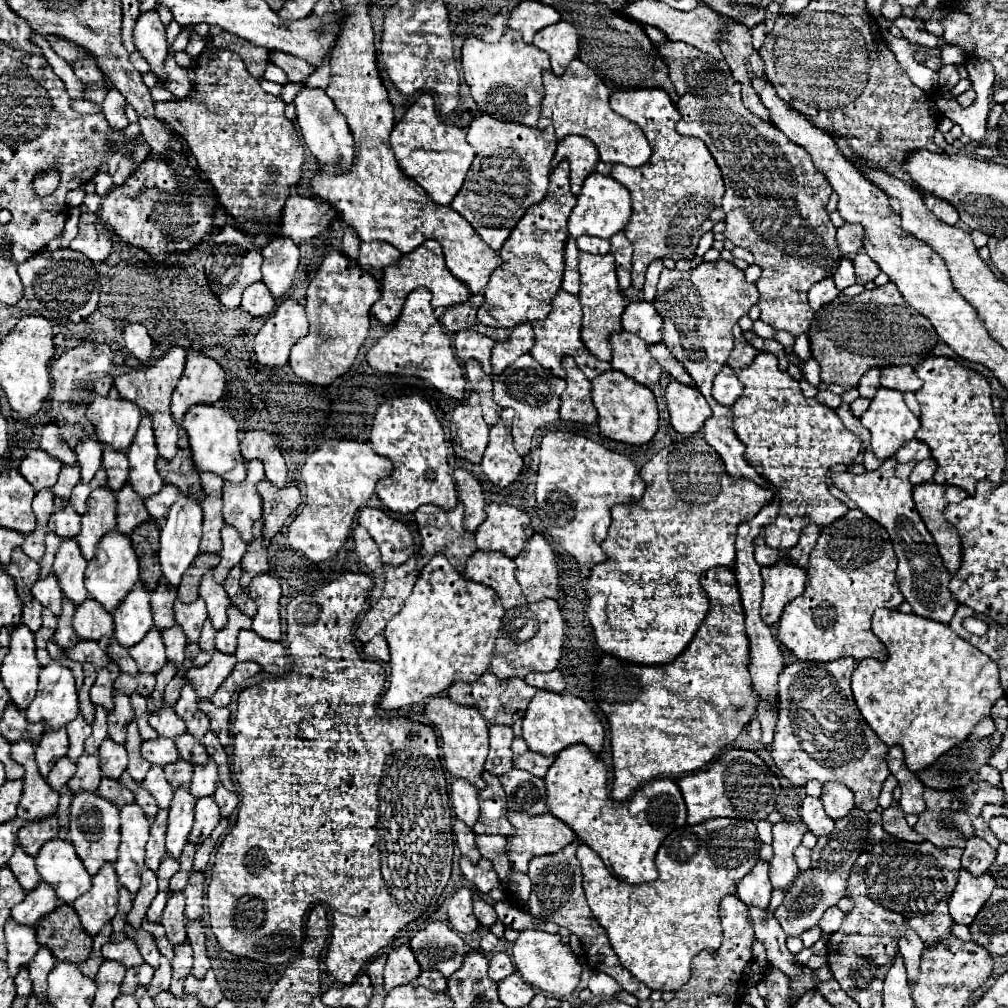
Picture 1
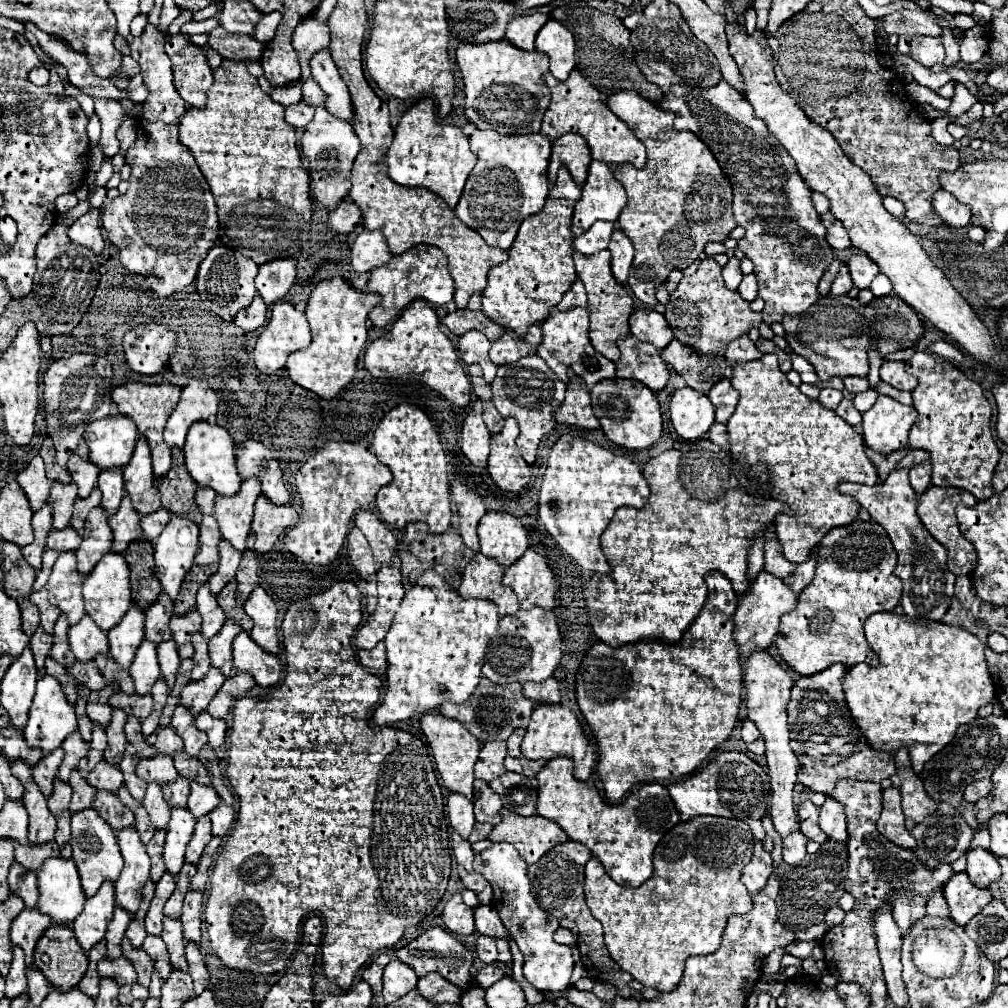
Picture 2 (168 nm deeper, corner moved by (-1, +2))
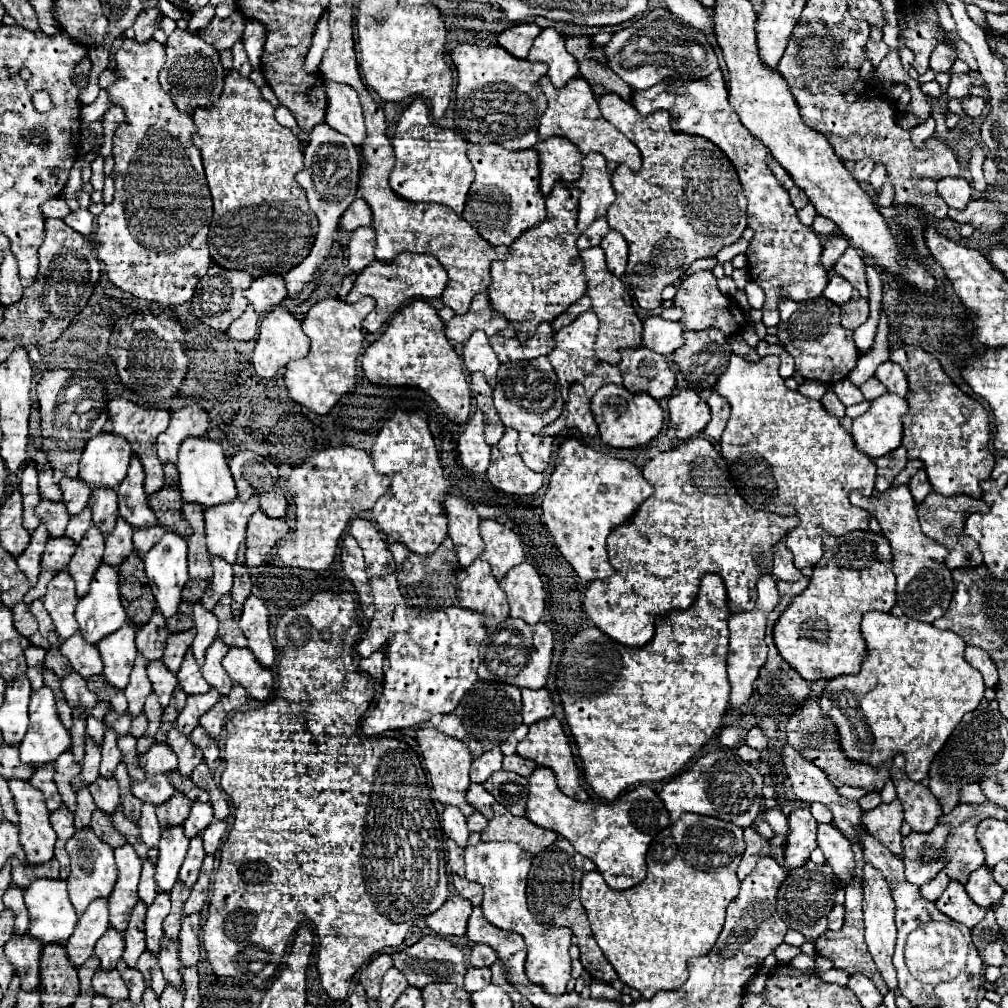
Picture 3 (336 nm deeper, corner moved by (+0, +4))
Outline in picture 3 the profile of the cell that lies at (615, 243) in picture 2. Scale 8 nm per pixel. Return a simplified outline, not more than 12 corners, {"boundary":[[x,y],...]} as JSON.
{"boundary":[[609,232],[601,244],[607,268],[623,276],[627,242],[619,232]]}

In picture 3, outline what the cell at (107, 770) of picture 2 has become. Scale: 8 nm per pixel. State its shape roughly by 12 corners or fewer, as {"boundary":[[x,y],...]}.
{"boundary":[[97,778],[89,792],[95,806],[113,816],[119,808],[119,786]]}

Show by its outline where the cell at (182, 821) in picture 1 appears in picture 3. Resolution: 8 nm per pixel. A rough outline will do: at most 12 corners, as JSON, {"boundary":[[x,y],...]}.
{"boundary":[[181,826],[161,834],[155,882],[171,892],[185,860],[187,842]]}

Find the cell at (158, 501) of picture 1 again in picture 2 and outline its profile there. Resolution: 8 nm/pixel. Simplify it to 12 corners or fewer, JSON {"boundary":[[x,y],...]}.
{"boundary":[[166,508],[142,516],[144,538],[154,542],[170,520]]}

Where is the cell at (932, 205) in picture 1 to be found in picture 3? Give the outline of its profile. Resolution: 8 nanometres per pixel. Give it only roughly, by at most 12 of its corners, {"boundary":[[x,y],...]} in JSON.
{"boundary":[[965,178],[937,182],[939,196],[949,208],[965,210],[971,186]]}

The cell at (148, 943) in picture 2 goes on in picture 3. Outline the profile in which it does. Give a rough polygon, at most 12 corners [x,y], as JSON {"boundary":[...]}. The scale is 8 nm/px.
{"boundary":[[145,950],[139,958],[145,984],[155,996],[165,990],[157,958]]}

